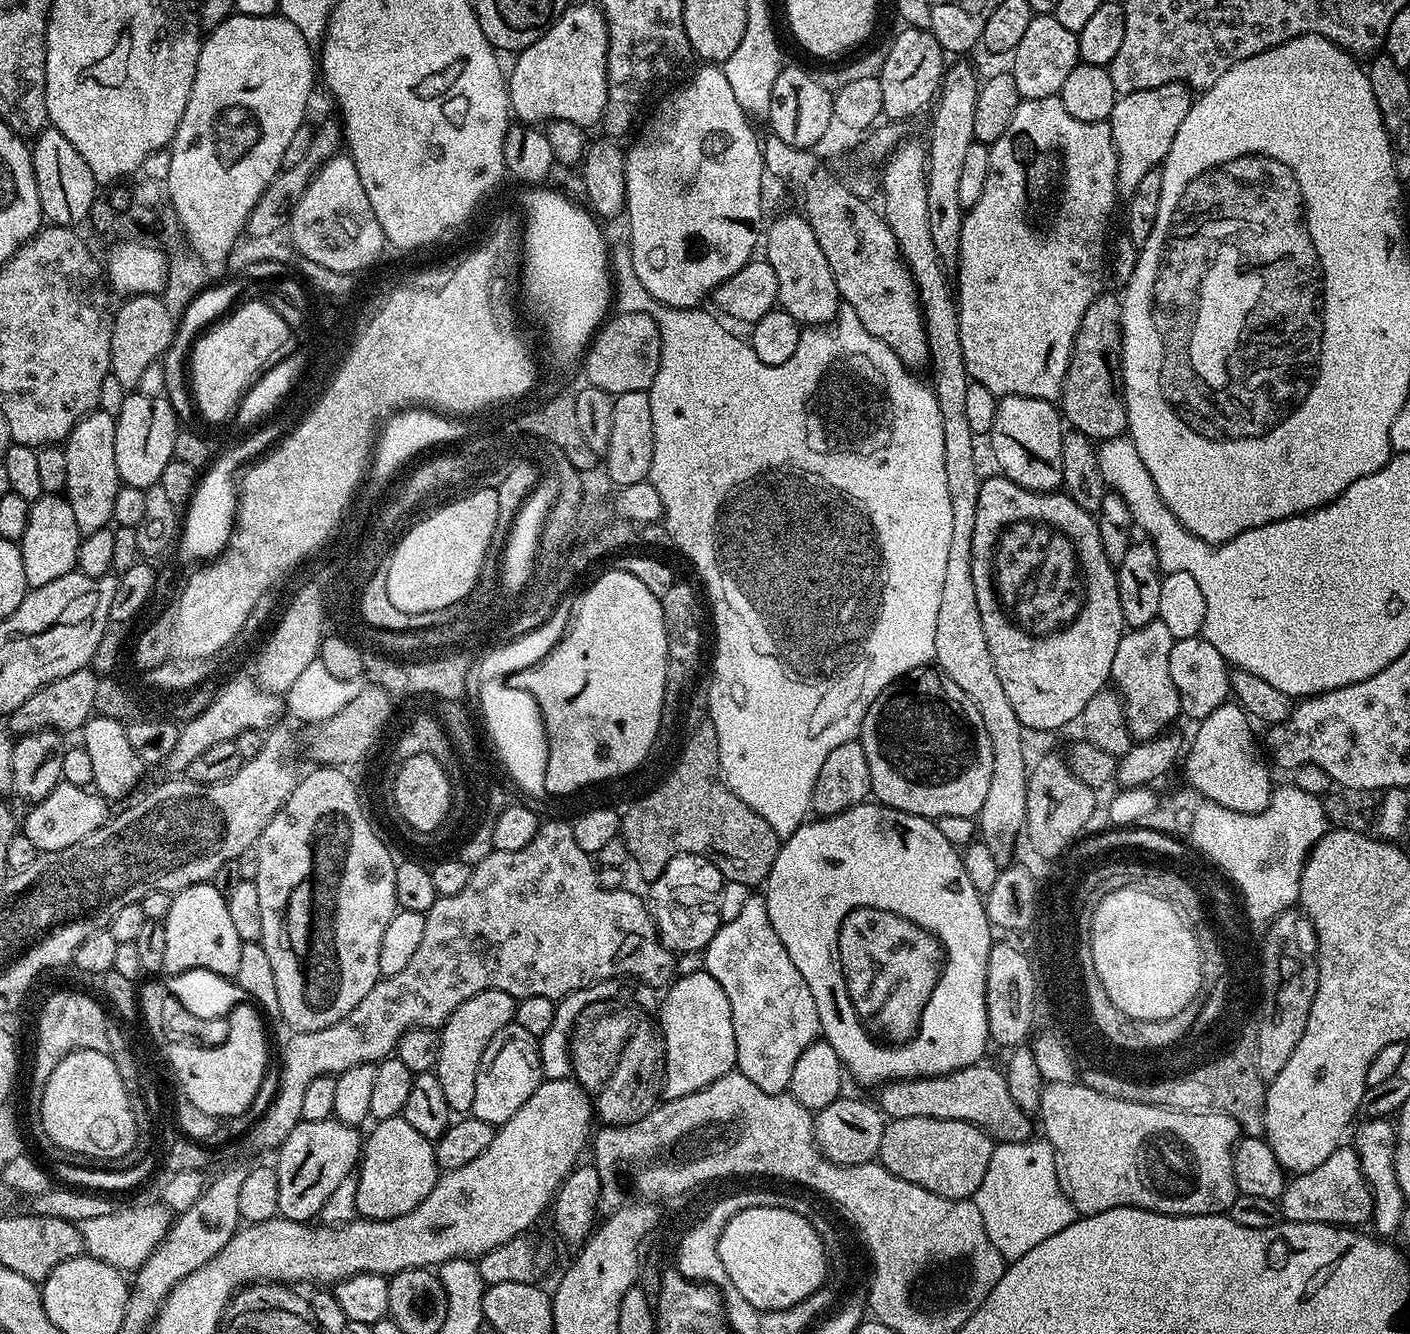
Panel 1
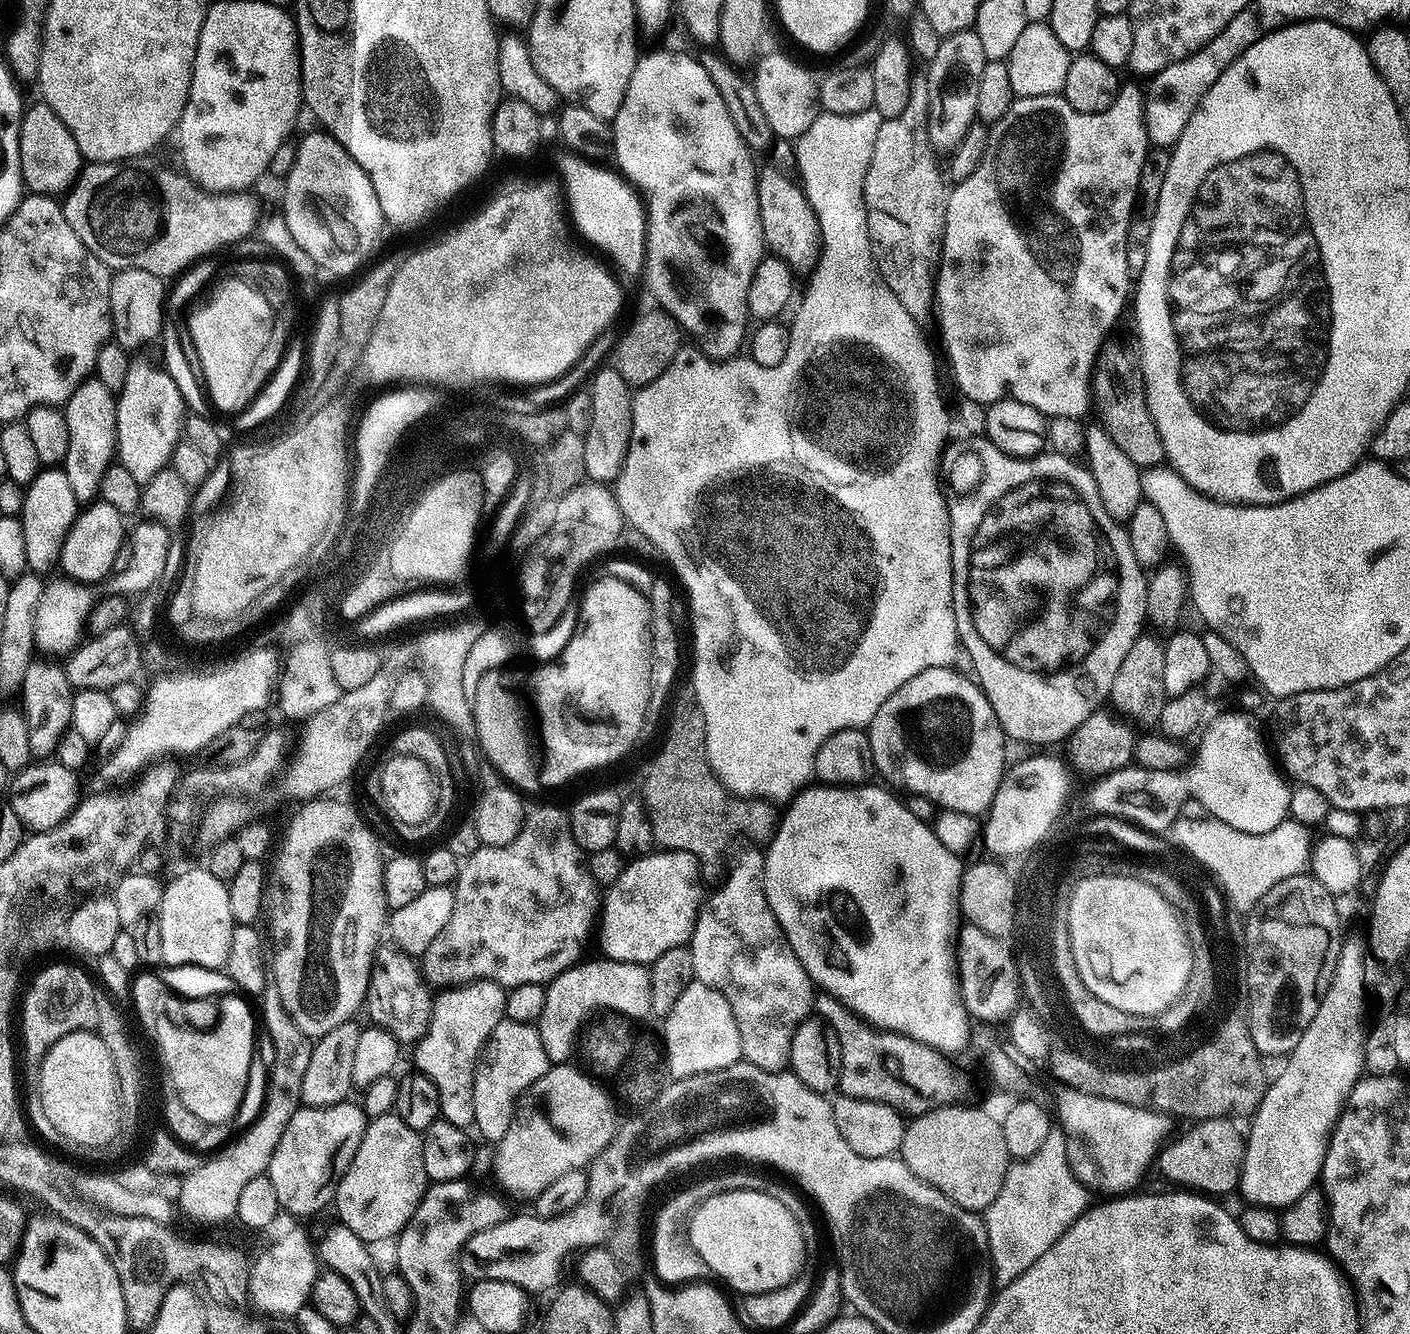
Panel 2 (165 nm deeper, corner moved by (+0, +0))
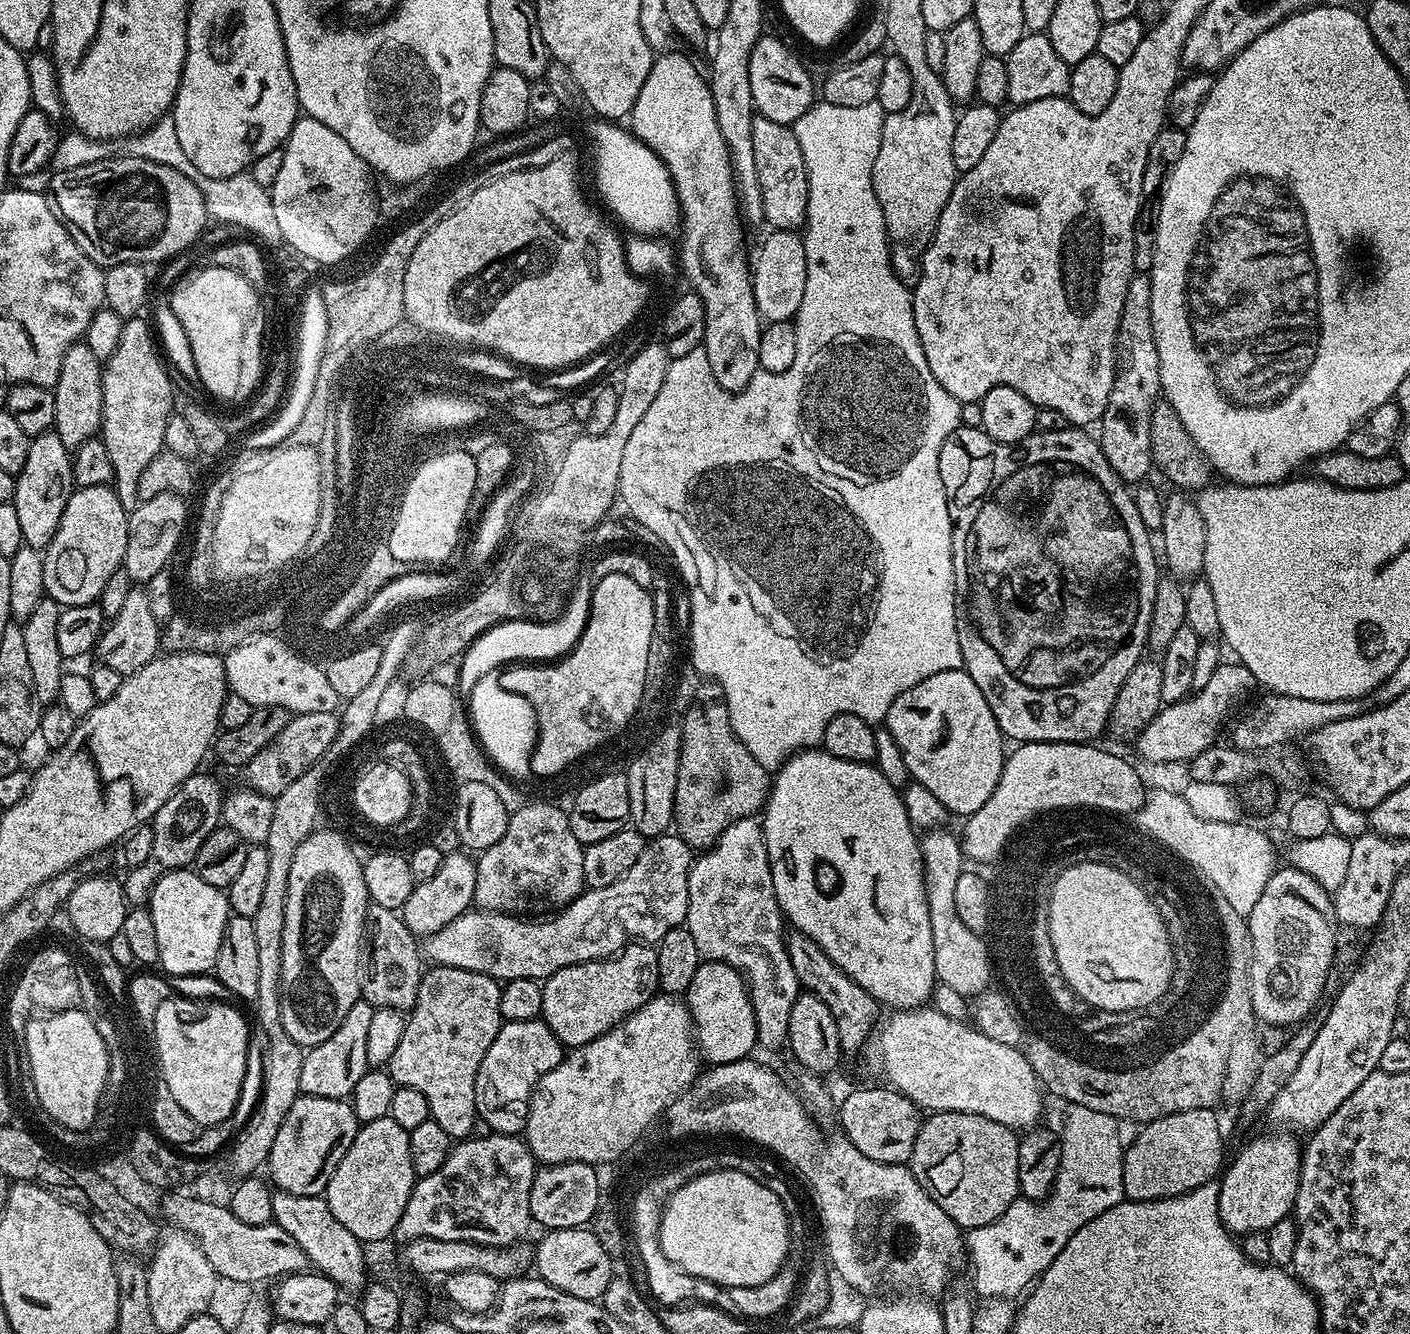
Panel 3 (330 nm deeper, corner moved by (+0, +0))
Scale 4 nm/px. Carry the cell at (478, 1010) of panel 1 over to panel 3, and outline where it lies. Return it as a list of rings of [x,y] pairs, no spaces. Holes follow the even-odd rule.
[[[432,966],[421,975],[418,998],[404,1021],[402,1042],[386,1065],[398,1086],[414,1086],[426,1097],[430,1119],[453,1138],[468,1138],[478,1124],[474,1078],[501,1026],[501,981],[474,970]]]

